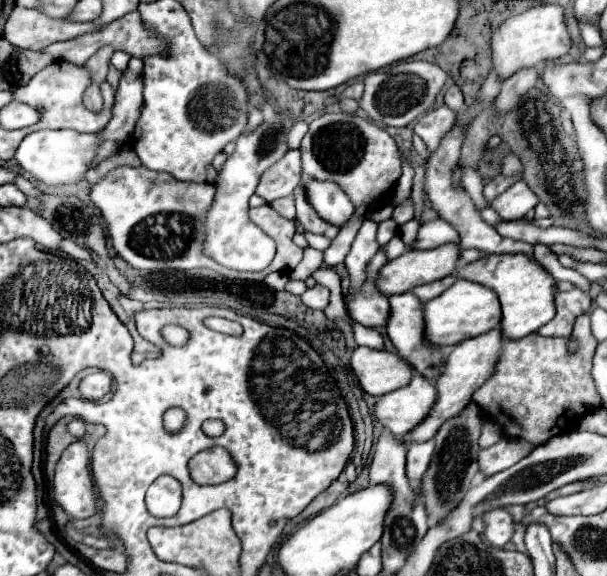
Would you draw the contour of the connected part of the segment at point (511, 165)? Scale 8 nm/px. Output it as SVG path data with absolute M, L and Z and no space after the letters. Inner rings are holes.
M511 154L511 156L505 158L503 168L501 168L501 174L505 174L505 176L513 176L513 174L517 174L517 172L523 172L521 160L519 160L515 154Z

